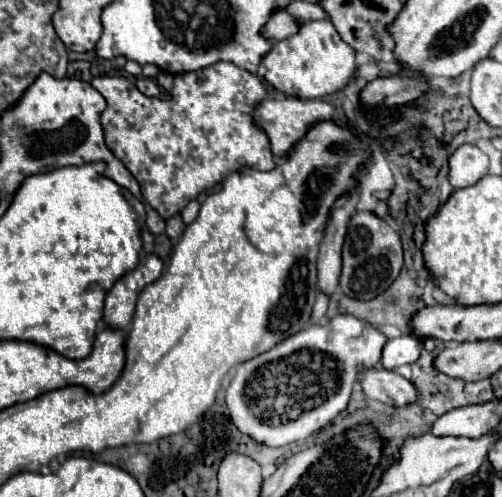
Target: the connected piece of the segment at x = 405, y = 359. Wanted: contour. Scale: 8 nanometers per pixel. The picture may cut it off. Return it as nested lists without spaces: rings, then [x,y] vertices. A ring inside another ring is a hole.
[[[403,334],[399,338],[389,340],[383,346],[381,366],[387,370],[395,370],[403,364],[413,364],[423,350],[423,340],[413,334]]]

